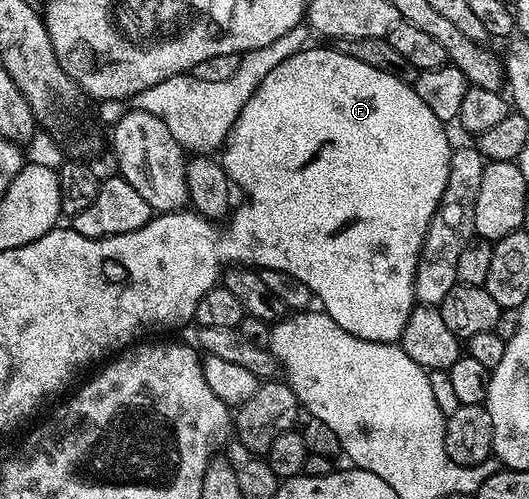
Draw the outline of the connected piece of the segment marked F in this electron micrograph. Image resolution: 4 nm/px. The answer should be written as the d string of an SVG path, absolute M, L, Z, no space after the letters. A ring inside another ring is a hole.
M308 46L293 54L293 58L285 58L281 66L276 66L265 77L265 82L257 86L253 98L245 102L245 110L241 110L235 127L227 136L227 143L221 149L221 163L231 184L240 193L247 189L247 184L255 184L255 260L250 267L293 274L293 278L298 278L300 282L305 282L305 286L309 286L312 297L318 303L319 300L323 303L320 304L322 311L333 318L337 326L341 326L341 330L349 330L349 334L366 338L369 342L393 344L402 341L407 313L417 306L414 287L419 256L423 253L423 243L429 224L433 222L433 214L443 201L453 143L447 137L448 129L445 124L425 106L412 85L401 82L401 78L393 78L393 74L385 74L385 70L376 70L373 66L365 66L365 62L357 62L357 58L340 52L338 47L327 47L331 48ZM402 280L407 288L398 288L395 285Z

